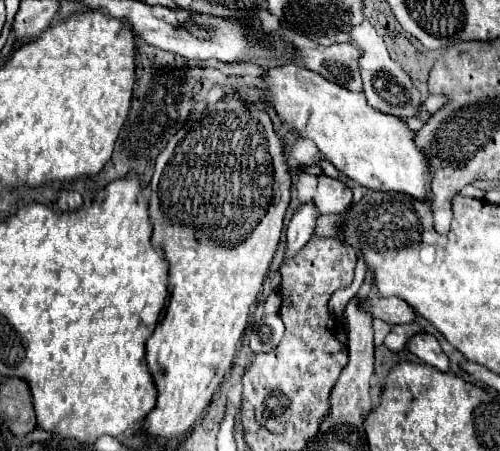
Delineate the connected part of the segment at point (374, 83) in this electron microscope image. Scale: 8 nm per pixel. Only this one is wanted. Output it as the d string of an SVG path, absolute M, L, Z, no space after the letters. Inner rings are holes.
M365 20L361 22L359 26L355 26L351 30L351 44L359 46L361 48L361 56L359 56L359 70L361 70L361 78L363 78L363 94L367 98L367 104L385 112L385 114L395 114L395 116L415 116L419 106L421 106L421 100L419 100L419 90L417 86L409 80L409 76L401 70L399 64L395 64L391 58L389 58L389 52L385 48L385 42L383 38L375 32L375 28ZM389 84L399 84L405 92L405 98L399 100L399 98L393 98L389 96Z

